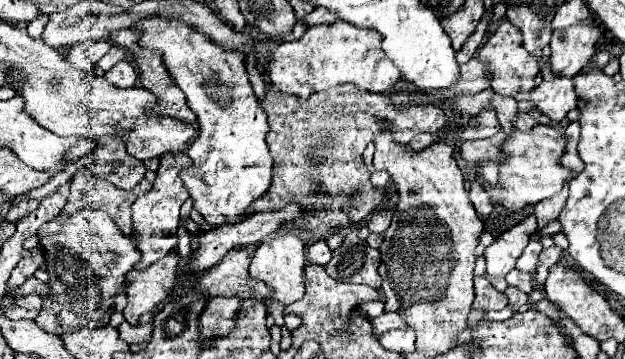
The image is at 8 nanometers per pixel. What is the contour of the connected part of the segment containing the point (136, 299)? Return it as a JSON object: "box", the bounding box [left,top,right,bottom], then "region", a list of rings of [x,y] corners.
{"box":[123,251,179,324],"region":[[[171,251],[167,256],[159,259],[147,270],[131,270],[127,272],[127,306],[123,316],[127,322],[137,324],[139,316],[155,308],[166,298],[169,290],[176,282],[176,270],[179,256],[176,251]]]}

